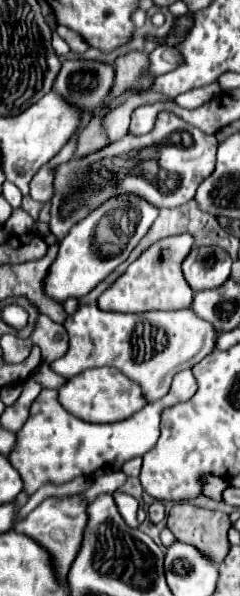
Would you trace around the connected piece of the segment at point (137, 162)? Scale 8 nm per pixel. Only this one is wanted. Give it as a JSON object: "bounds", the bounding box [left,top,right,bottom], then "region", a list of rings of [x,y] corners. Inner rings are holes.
{"bounds":[49,113,215,241],"region":[[[161,113],[151,133],[141,137],[127,135],[85,159],[71,159],[57,169],[49,229],[61,241],[77,221],[89,215],[89,211],[123,193],[135,193],[159,209],[179,207],[191,201],[199,183],[213,173],[215,151],[215,135],[205,135],[179,117]]]}

